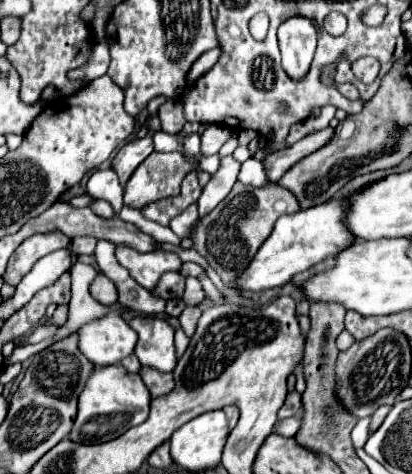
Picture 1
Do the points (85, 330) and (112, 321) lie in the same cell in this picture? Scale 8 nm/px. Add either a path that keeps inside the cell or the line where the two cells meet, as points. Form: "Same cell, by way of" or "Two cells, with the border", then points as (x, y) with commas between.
Same cell, by way of (98, 329)

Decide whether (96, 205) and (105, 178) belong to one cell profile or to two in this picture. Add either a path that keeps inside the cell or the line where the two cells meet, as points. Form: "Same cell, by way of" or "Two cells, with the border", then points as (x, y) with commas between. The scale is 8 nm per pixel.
Two cells, with the border (93, 197), (103, 199), (109, 202), (109, 204), (111, 204), (111, 206), (113, 207), (115, 216)

